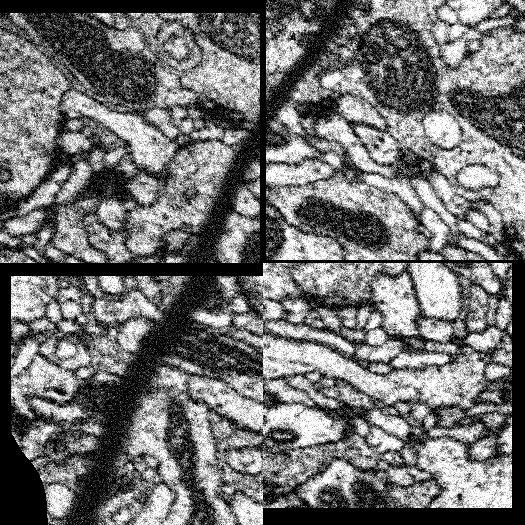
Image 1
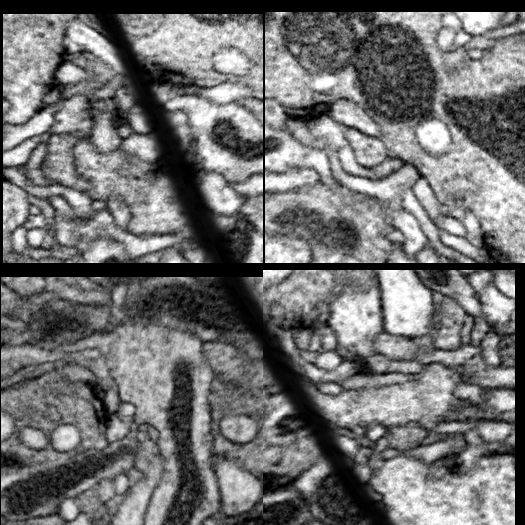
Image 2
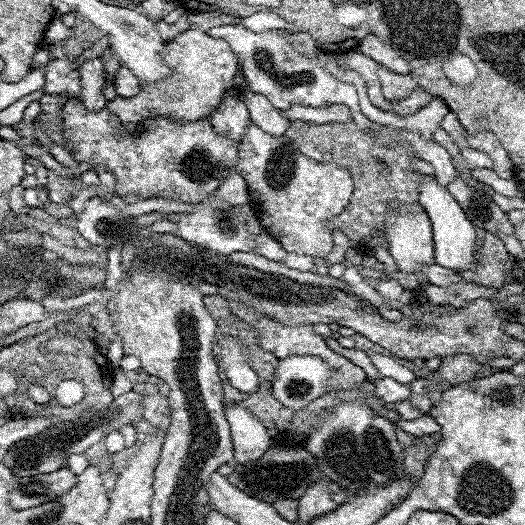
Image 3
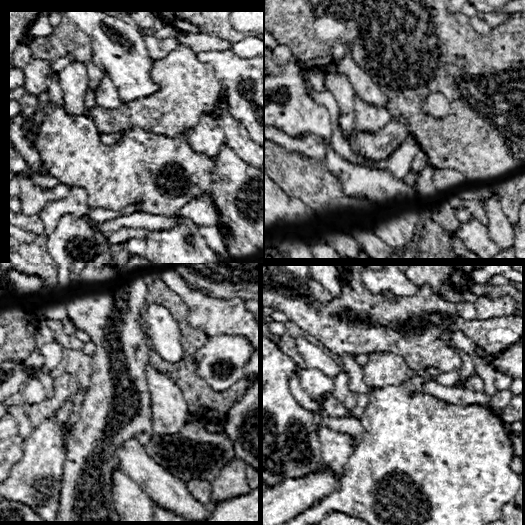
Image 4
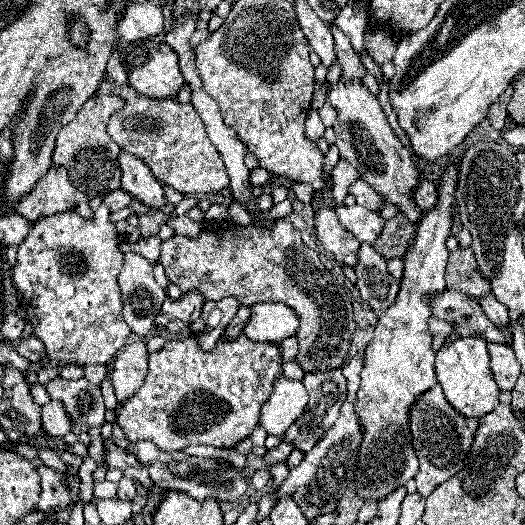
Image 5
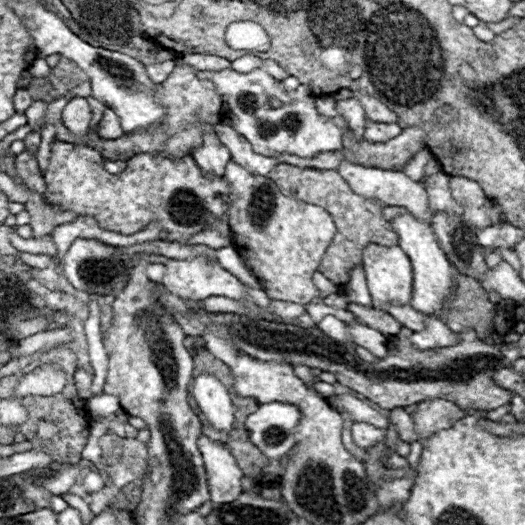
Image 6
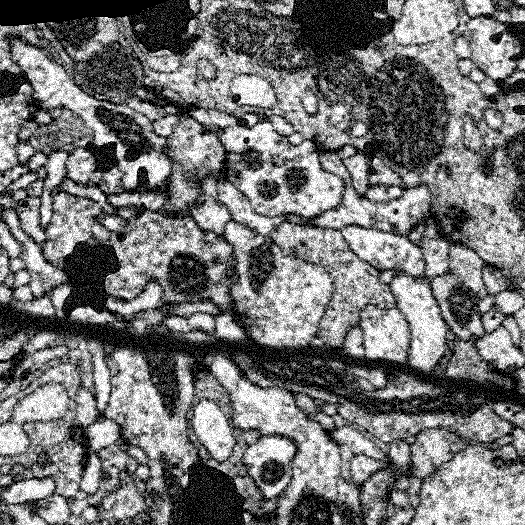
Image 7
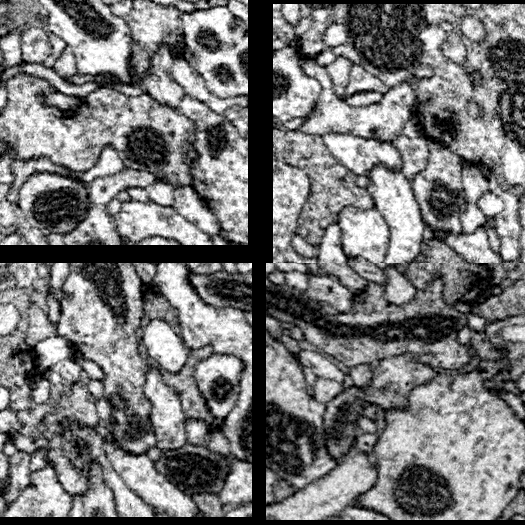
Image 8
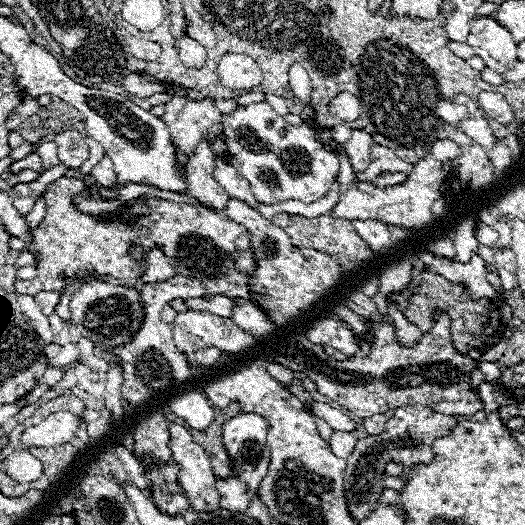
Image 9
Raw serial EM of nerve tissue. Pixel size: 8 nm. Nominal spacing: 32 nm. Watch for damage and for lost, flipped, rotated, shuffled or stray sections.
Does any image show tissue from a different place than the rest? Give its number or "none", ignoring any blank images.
5

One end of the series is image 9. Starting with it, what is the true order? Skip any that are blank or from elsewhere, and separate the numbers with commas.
9, 8, 7, 6, 4, 3, 2, 1

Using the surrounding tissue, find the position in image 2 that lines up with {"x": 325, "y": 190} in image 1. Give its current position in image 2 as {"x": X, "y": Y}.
{"x": 306, "y": 193}

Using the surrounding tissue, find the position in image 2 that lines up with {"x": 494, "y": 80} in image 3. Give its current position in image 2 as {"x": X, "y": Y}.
{"x": 468, "y": 146}

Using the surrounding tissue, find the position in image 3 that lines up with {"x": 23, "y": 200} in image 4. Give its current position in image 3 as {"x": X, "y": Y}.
{"x": 51, "y": 188}

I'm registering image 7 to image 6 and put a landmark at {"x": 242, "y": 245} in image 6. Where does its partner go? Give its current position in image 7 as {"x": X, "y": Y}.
{"x": 239, "y": 312}

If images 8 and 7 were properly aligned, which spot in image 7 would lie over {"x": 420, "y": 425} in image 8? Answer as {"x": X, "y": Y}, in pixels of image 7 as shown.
{"x": 456, "y": 499}

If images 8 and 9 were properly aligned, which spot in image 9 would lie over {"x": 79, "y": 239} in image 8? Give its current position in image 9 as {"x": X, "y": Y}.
{"x": 134, "y": 350}

